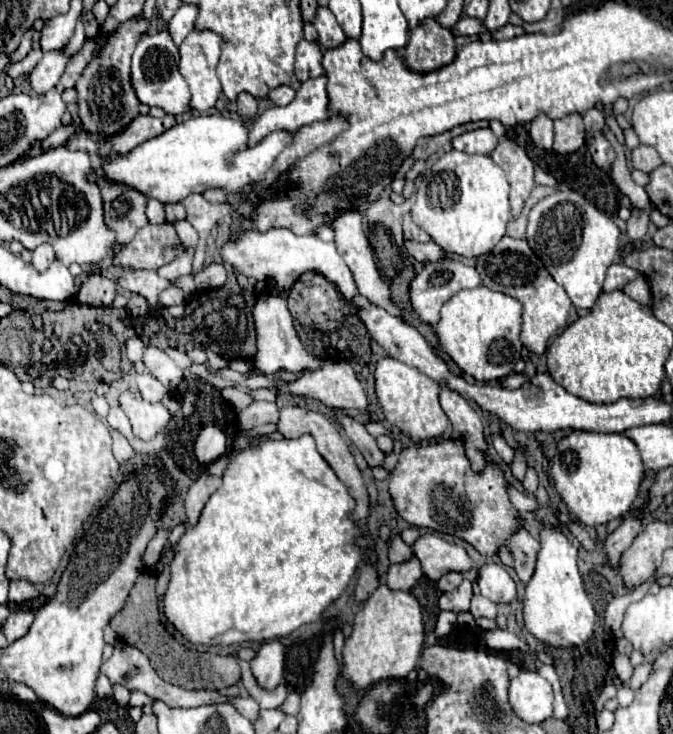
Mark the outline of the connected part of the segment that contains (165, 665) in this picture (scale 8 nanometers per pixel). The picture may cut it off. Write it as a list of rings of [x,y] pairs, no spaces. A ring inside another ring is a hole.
[[[143,572],[129,598],[127,604],[123,606],[121,612],[117,612],[111,620],[111,628],[119,634],[121,640],[125,640],[127,644],[133,644],[135,648],[139,648],[141,652],[145,652],[145,656],[149,656],[149,662],[153,664],[153,668],[157,670],[157,674],[171,684],[183,686],[187,690],[197,690],[197,688],[227,688],[239,682],[241,672],[239,672],[239,664],[235,662],[237,658],[233,656],[219,656],[219,654],[209,654],[209,652],[197,652],[193,648],[187,648],[179,642],[173,640],[171,634],[167,634],[167,630],[161,624],[159,618],[159,606],[157,606],[157,596],[155,596],[155,578],[149,572]],[[231,664],[231,674],[223,672],[223,666]]]

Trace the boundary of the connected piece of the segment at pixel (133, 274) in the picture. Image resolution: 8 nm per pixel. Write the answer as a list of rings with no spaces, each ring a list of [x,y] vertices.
[[[125,268],[119,276],[119,286],[131,294],[141,294],[147,298],[149,306],[157,304],[157,296],[171,286],[169,280],[163,280],[157,276],[153,270],[135,270],[135,268]]]

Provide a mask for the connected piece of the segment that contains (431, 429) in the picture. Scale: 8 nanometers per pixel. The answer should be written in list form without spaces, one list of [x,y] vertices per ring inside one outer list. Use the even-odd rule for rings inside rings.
[[[385,356],[383,360],[377,362],[375,392],[377,392],[377,400],[381,404],[381,410],[385,414],[385,420],[389,424],[397,426],[401,432],[409,434],[417,442],[441,436],[449,424],[449,418],[439,404],[437,382],[429,380],[429,376],[425,376],[423,372],[417,372],[417,368],[407,366],[399,360],[393,360],[391,356]]]

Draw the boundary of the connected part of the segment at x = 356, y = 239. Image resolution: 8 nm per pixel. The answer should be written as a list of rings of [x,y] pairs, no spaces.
[[[349,210],[349,212],[343,212],[337,216],[337,220],[331,224],[331,228],[335,230],[335,246],[339,250],[339,254],[343,256],[345,264],[349,266],[349,270],[353,272],[353,278],[357,282],[357,288],[363,296],[367,296],[375,306],[387,310],[391,316],[397,316],[403,320],[403,310],[393,302],[391,298],[391,290],[389,290],[389,284],[385,282],[385,278],[381,276],[379,268],[377,268],[377,262],[373,260],[373,248],[369,244],[369,238],[363,230],[363,224],[361,224],[361,214],[355,212],[355,210]]]

